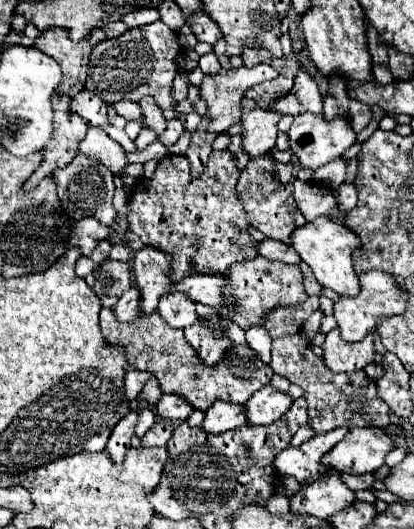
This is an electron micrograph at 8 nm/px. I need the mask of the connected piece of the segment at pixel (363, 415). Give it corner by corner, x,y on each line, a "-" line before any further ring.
287,334
273,340
271,368
283,378
287,378
291,384
297,384
305,390
305,400
309,404
309,424
315,428
315,434
333,430
337,426
349,426
349,428
353,426
387,428
389,426
389,406
385,406
385,402
377,394
375,380
367,380
367,376
361,373
364,370
347,373
347,376
331,372
325,366
323,358
311,352
309,342
305,342
301,334

